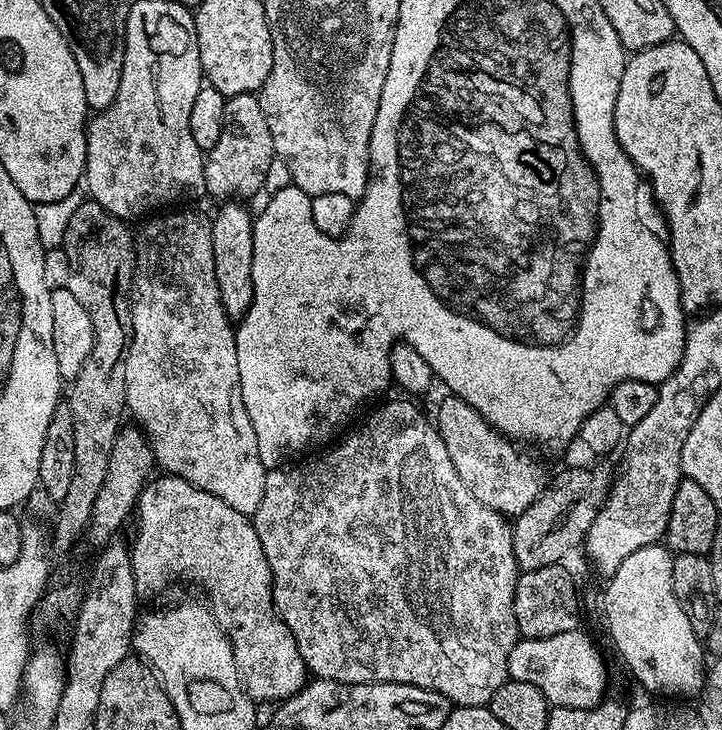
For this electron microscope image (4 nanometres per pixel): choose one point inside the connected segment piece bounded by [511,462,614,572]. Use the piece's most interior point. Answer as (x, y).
(557, 522)

